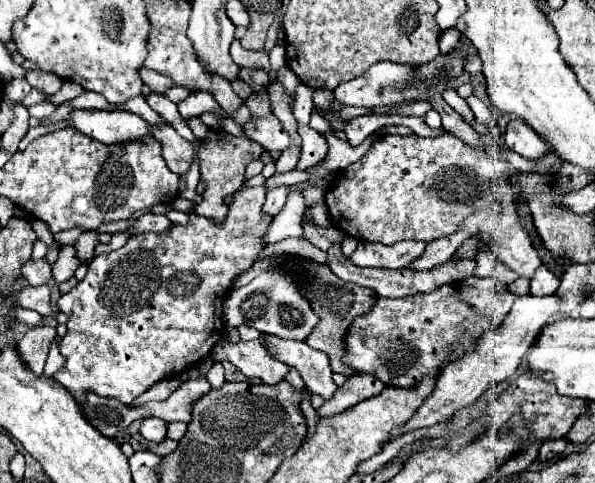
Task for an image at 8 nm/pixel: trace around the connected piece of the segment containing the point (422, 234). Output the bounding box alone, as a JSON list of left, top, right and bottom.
[325,133,541,279]

